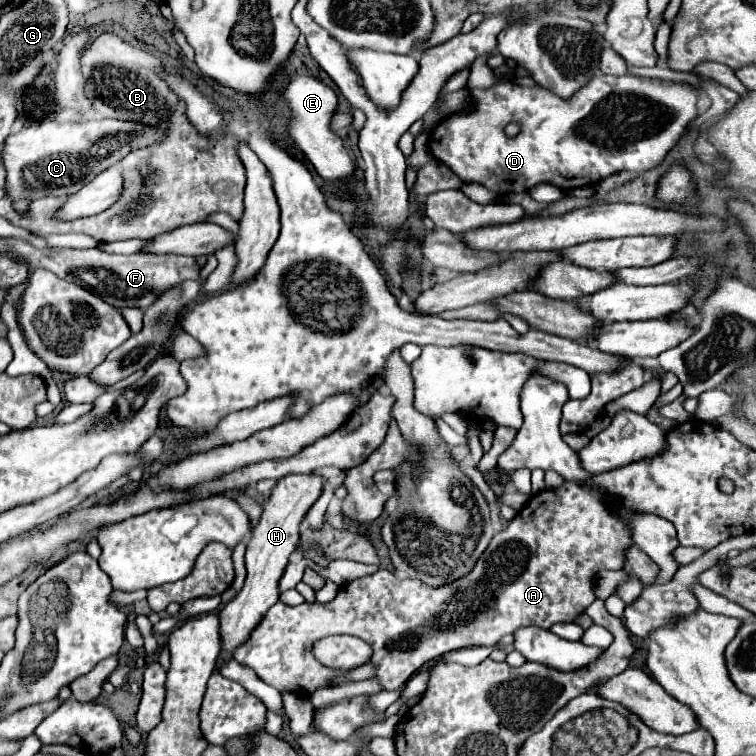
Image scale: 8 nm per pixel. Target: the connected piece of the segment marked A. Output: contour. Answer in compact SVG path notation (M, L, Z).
M562 483L558 489L544 489L532 495L526 507L508 523L508 527L496 533L488 549L480 555L474 569L454 583L430 587L418 579L400 579L392 571L380 569L374 575L354 579L340 587L338 595L330 603L302 603L288 607L282 601L274 603L264 613L260 625L252 629L248 641L232 651L232 659L240 665L254 669L254 673L280 693L294 693L310 697L320 687L330 687L338 677L350 671L328 669L312 655L312 645L328 635L354 635L372 647L368 663L376 667L376 679L384 691L400 689L422 665L464 647L494 647L504 635L514 633L520 627L536 625L550 629L554 623L572 623L582 615L596 599L594 579L604 569L622 569L624 549L632 545L626 525L612 517L608 505L596 493L578 483Z

